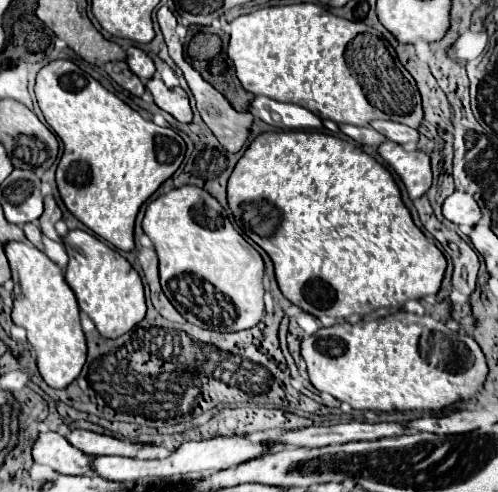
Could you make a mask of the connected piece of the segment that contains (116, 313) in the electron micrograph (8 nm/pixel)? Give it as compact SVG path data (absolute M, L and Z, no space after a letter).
M74 229L62 239L66 253L70 257L66 267L66 283L72 287L80 312L94 321L96 329L102 337L116 339L128 333L134 325L138 325L146 315L144 287L140 275L132 269L132 265L110 245L100 241L88 231Z

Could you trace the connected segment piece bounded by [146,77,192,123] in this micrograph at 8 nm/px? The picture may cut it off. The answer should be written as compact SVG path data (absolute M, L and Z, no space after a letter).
M152 77L146 83L146 87L152 93L154 103L162 111L170 113L180 123L192 123L190 101L188 101L188 95L186 95L186 91L182 87L166 87L164 81L158 79L158 77Z

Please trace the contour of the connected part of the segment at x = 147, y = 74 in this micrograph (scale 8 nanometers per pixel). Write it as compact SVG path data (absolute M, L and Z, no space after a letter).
M130 47L128 49L128 59L126 59L128 67L142 79L142 81L148 81L152 75L154 75L154 63L152 59L138 47Z

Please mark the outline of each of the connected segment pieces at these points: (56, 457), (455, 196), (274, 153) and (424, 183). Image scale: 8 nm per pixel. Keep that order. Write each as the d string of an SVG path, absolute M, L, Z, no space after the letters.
M56 431L38 433L36 441L32 443L32 457L34 461L42 465L52 467L56 473L64 473L64 475L86 475L86 473L90 475L92 473L92 469L88 467L92 457L72 447Z
M454 191L454 193L444 201L442 211L444 211L444 217L446 217L448 221L452 221L454 225L464 227L464 229L476 227L476 223L478 223L480 217L482 217L480 207L478 207L478 203L472 199L472 195L462 193L462 191Z
M270 131L258 135L228 179L228 207L238 227L260 245L274 263L282 295L314 317L370 315L378 307L436 295L446 259L428 243L402 203L390 171L352 141L320 131Z
M386 141L378 147L380 157L400 175L410 199L422 197L432 185L430 159L422 151L406 151L402 145Z

